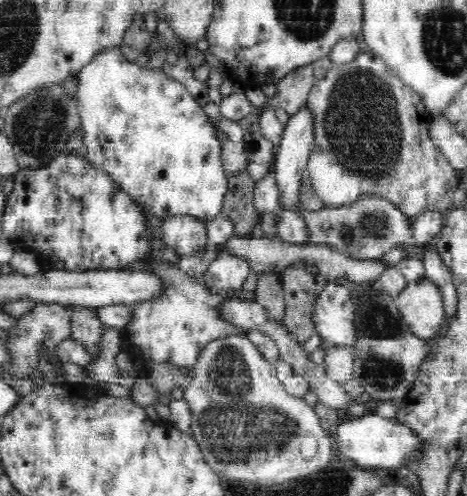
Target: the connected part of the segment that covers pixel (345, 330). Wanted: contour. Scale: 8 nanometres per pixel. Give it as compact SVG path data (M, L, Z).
M327 282L310 305L316 332L330 345L353 347L357 343L357 323L353 322L355 302L347 286Z

